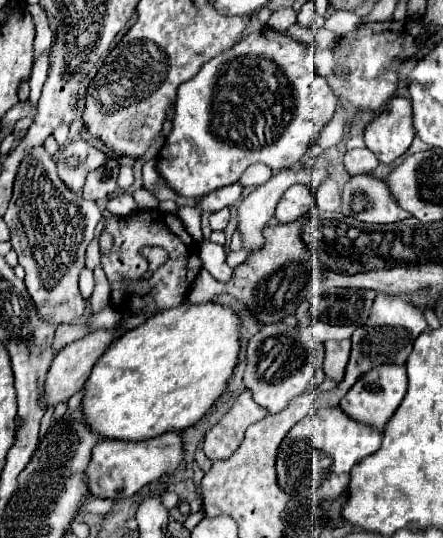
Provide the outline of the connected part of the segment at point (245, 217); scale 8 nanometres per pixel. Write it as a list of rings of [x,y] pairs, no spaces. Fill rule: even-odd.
[[[317,158],[314,167],[310,169],[302,169],[302,167],[290,167],[290,169],[282,169],[280,173],[276,173],[274,177],[270,177],[266,183],[258,185],[238,207],[238,231],[242,235],[242,247],[250,253],[258,251],[264,247],[264,227],[268,225],[268,221],[274,217],[274,209],[276,209],[276,203],[278,199],[282,197],[282,193],[288,189],[288,185],[294,185],[294,183],[302,183],[302,185],[308,185],[310,189],[316,189],[322,179],[328,177],[328,162],[323,158]]]

